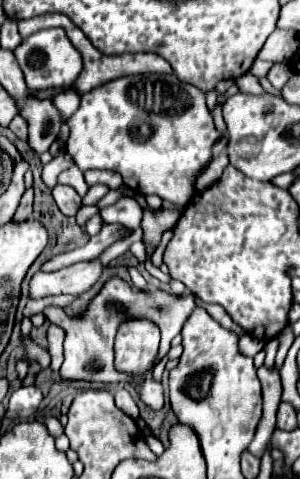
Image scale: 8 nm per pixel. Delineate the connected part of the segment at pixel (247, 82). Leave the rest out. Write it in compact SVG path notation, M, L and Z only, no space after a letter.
M246 73L246 75L244 75L244 77L240 77L236 83L238 83L240 91L244 91L244 93L254 93L254 95L264 93L262 85L258 83L258 79L256 79L252 73Z

